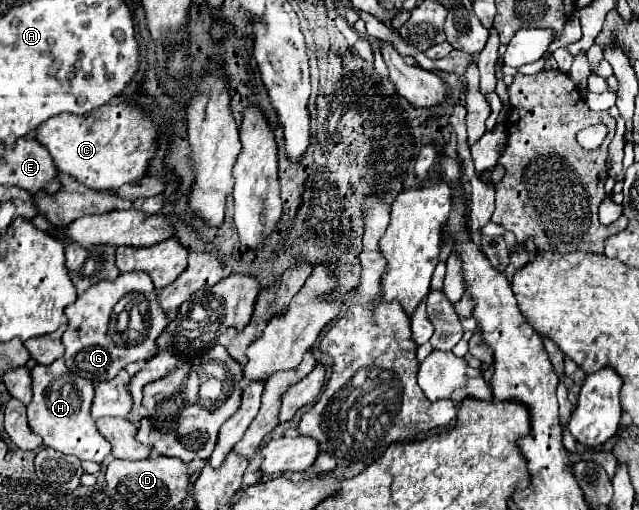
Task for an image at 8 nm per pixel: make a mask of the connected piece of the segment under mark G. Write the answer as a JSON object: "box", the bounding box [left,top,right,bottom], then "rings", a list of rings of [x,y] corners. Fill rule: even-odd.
{"box":[63,272,167,380],"rings":[[[125,272],[119,274],[117,280],[103,280],[87,288],[69,308],[65,308],[65,316],[69,318],[67,330],[63,334],[63,346],[65,346],[65,364],[75,376],[83,376],[87,380],[109,380],[113,378],[121,368],[125,368],[129,362],[147,360],[155,356],[157,346],[155,338],[163,332],[167,326],[167,316],[157,304],[157,294],[151,278],[145,272]],[[125,294],[141,294],[145,298],[145,310],[143,310],[143,322],[145,322],[145,336],[139,344],[133,346],[119,346],[113,342],[113,338],[107,334],[107,326],[113,314],[115,302],[119,302]]]}

